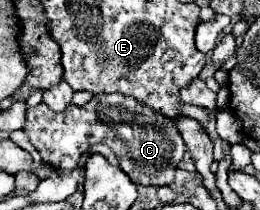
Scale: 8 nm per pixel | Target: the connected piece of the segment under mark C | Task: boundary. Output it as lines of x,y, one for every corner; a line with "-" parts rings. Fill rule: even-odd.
118,93
94,95
88,105
70,105
64,113
54,113
44,103
40,103
38,107
28,109
24,133
38,149
42,161
62,171
74,171
90,145
108,143
114,149
122,171
134,185
170,185
174,181
174,171
186,151
182,135
172,119
156,113
152,107
142,105
132,97

